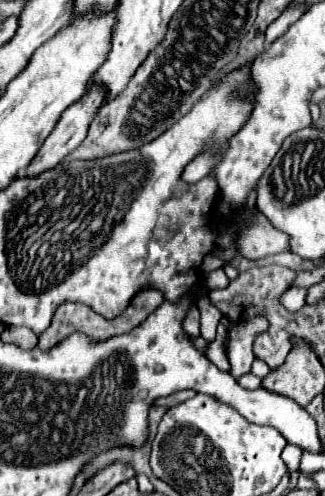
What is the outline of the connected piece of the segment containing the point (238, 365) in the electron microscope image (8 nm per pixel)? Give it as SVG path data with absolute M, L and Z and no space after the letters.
M255 318L249 322L239 322L229 328L229 344L227 344L227 358L229 358L229 374L233 378L241 378L249 372L251 362L255 360L255 354L251 350L253 338L259 334L259 330L265 330L265 320Z

